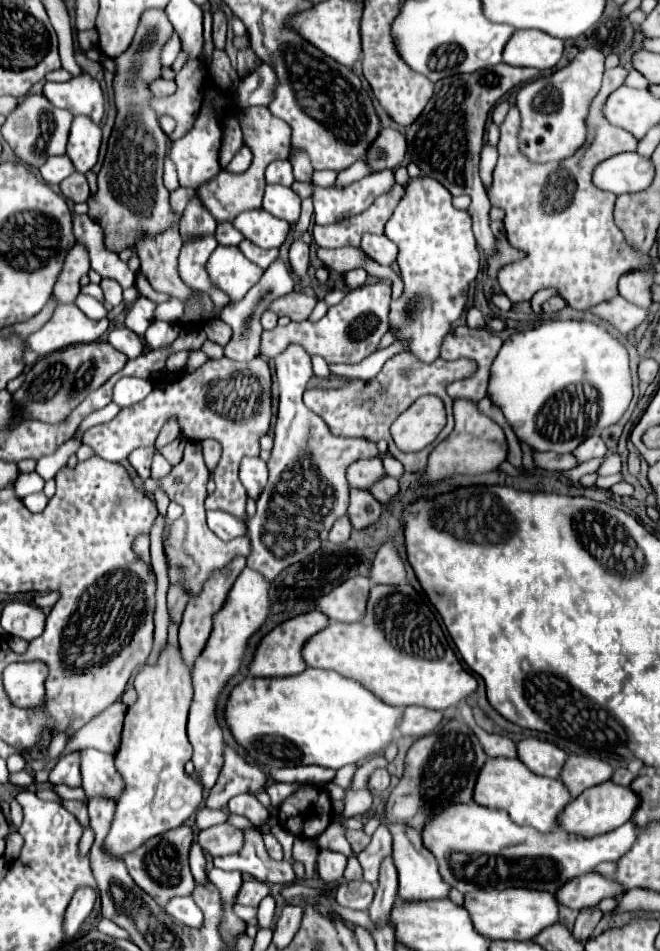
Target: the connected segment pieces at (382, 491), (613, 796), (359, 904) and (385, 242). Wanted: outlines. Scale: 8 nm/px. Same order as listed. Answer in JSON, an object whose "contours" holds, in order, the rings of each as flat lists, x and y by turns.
{"contours":[[[386,475,384,479,380,479,380,481,370,489,370,493,372,493,372,495,376,497,376,501,380,501,382,505,388,505,388,503,392,501,392,497,398,495,398,491,400,491,398,481,396,481,394,477,390,477,390,475]],[[606,781,592,789,586,789,584,793,580,793,580,797,572,799,564,807,564,813,560,813,560,829,566,833,580,833,580,837,610,833,612,829,630,821,632,813,636,811,636,805,638,805,636,793,632,793,628,787,620,787,620,785,614,785,612,781]],[[350,881,346,885,340,885,338,893,336,893,336,901,342,907,362,909,362,911,366,911,370,907,372,897,374,897,374,885,366,883,366,881]],[[364,235,362,237,362,249,368,257,372,257,376,263,390,267,396,263,396,245,386,235]]]}

